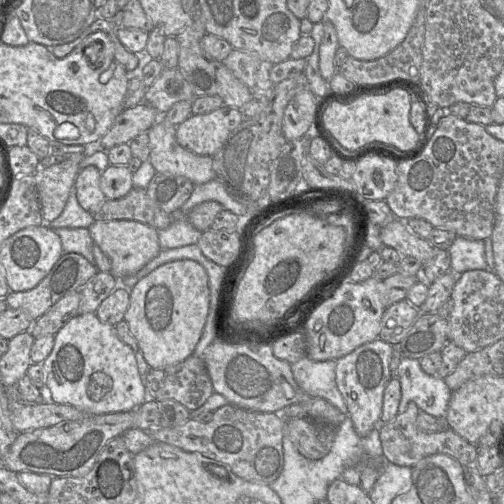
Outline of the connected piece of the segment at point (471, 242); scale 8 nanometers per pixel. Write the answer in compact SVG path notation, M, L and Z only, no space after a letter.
M457 236L448 251L451 257L451 271L455 274L463 274L470 270L492 271L485 260L483 240Z

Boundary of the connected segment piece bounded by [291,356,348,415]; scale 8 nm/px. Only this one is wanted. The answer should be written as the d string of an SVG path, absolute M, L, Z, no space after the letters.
M305 356L291 364L291 370L304 392L329 401L345 415L348 413L346 402L336 384L336 360L314 361Z

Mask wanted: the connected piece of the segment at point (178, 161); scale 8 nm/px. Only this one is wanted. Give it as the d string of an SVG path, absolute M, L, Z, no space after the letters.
M160 117L147 134L150 139L149 161L156 172L183 176L195 185L215 178L212 157L182 147L176 139L176 125Z

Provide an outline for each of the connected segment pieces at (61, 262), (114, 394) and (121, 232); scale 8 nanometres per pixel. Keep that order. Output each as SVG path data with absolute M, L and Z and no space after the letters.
M63 253L48 275L36 287L22 292L10 291L5 298L8 308L22 310L36 321L62 297L72 291L80 290L97 272L97 267L84 256L78 253Z
M95 313L79 314L70 319L55 334L52 351L42 364L47 399L59 404L70 404L87 415L133 411L148 397L134 351L119 339L115 326L102 323Z
M132 220L94 221L88 228L96 245L111 261L111 274L118 280L135 274L162 250L158 230Z

